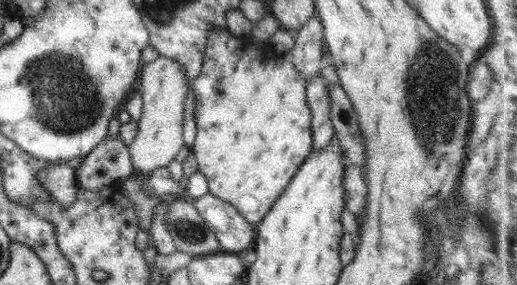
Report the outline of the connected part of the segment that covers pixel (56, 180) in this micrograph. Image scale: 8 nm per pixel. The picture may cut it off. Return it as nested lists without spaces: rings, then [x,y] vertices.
[[[63,163],[47,165],[38,172],[38,180],[60,202],[60,207],[67,208],[76,201],[78,185],[73,167]]]

